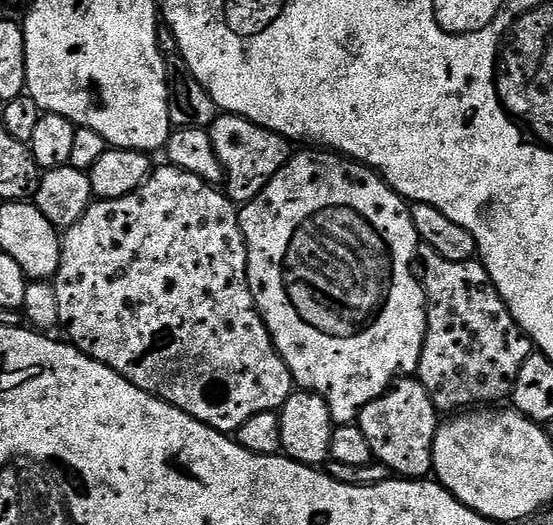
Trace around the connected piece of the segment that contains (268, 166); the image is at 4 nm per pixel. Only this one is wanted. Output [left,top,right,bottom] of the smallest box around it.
[207,114,294,205]

